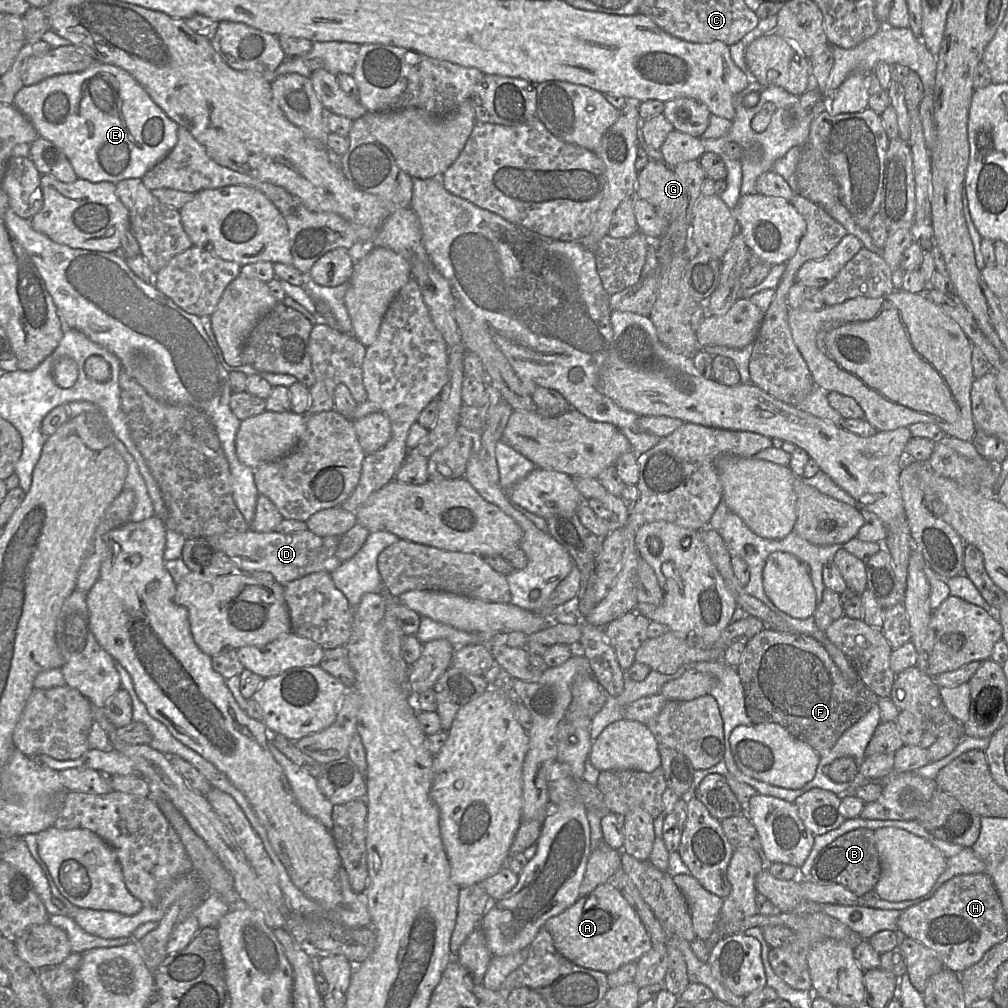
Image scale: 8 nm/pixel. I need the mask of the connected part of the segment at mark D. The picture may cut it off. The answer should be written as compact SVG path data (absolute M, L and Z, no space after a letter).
M249 529L237 534L223 534L205 537L213 546L229 556L240 571L263 571L273 575L276 582L285 586L291 581L316 572L332 573L343 562L329 552L324 546L322 537L309 529L291 534L257 532Z

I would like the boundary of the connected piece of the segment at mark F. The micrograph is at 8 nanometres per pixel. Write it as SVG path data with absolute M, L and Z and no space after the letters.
M762 629L746 641L737 673L744 690L746 713L753 724L774 723L808 744L820 756L828 753L841 735L876 704L879 697L860 679L849 683L824 646L807 634Z

